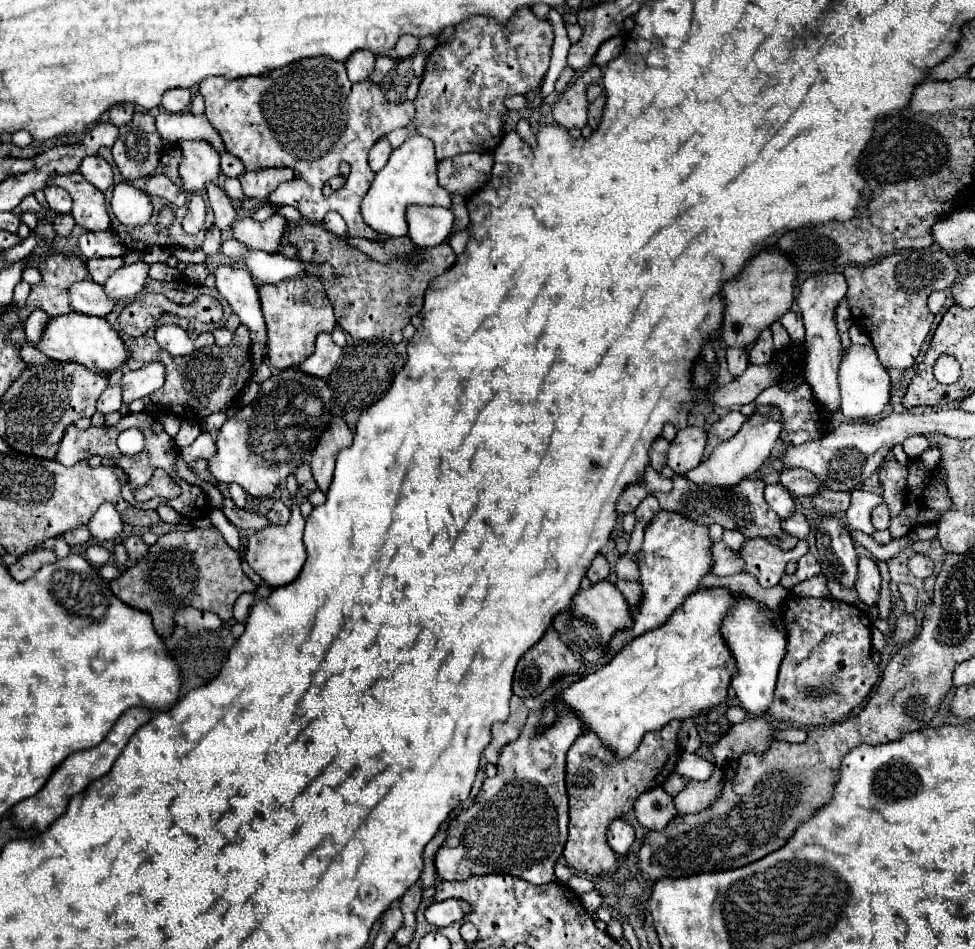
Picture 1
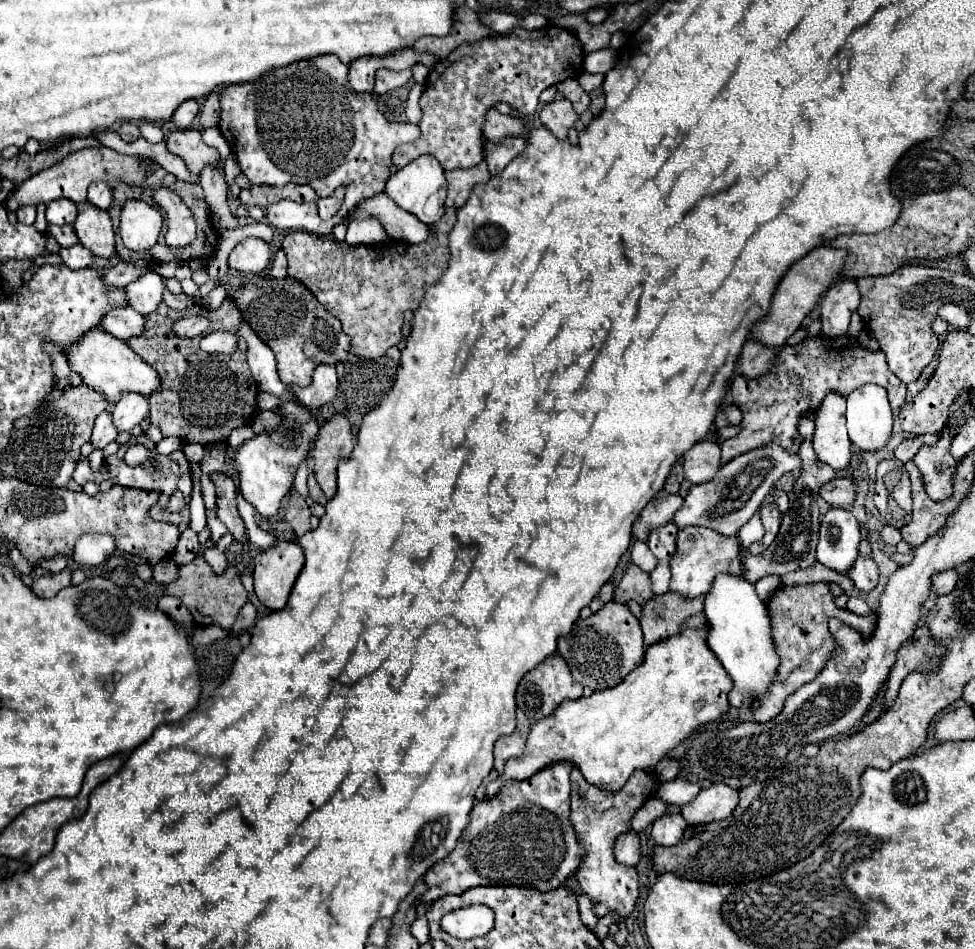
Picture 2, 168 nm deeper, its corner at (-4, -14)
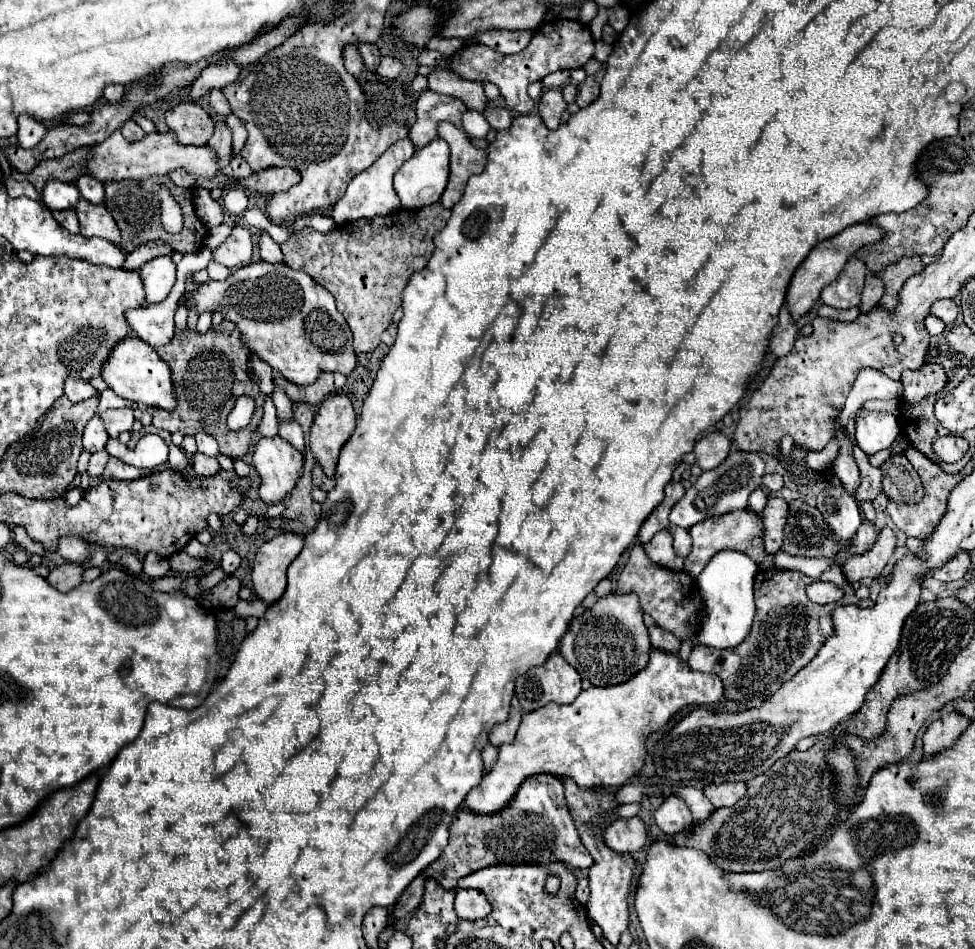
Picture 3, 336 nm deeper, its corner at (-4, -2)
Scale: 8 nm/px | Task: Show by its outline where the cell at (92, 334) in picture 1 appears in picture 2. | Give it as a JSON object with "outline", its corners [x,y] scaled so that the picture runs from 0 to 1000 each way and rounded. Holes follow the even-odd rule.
{"outline":[[[96,346],[90,352],[82,356],[80,362],[74,362],[74,369],[70,373],[72,390],[80,392],[88,407],[103,413],[111,424],[119,426],[125,415],[129,413],[142,413],[146,417],[154,417],[164,411],[164,398],[162,392],[150,384],[129,360],[117,356],[115,352]]]}

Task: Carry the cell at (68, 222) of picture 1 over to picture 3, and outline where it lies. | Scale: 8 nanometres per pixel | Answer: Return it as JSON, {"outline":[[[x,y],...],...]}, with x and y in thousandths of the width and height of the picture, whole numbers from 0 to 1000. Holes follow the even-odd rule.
{"outline":[[[62,221],[62,223],[55,223],[55,230],[57,230],[59,236],[66,238],[70,244],[74,244],[74,247],[80,244],[80,230],[78,230],[78,223],[76,223],[76,221]]]}

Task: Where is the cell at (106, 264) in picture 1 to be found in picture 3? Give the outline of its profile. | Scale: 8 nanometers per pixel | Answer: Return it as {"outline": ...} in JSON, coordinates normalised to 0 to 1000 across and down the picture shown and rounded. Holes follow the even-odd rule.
{"outline":[[[166,253],[162,255],[152,255],[144,261],[139,261],[137,266],[133,266],[129,270],[129,276],[127,276],[127,282],[129,285],[142,285],[148,276],[160,272],[160,270],[168,270],[168,268],[176,268],[176,261],[172,257],[168,257]]]}

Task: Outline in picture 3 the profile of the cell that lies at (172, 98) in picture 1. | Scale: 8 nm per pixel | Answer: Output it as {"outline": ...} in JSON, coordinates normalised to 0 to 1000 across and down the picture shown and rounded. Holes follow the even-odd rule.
{"outline":[[[213,67],[203,84],[199,84],[199,89],[195,91],[195,105],[201,107],[205,105],[213,95],[217,93],[230,93],[232,89],[238,89],[246,78],[246,72],[242,72],[242,67],[232,67],[232,70],[226,70],[226,67]]]}

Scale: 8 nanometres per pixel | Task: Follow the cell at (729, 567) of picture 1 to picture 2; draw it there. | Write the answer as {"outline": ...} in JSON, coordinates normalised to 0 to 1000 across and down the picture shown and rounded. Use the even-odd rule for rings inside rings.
{"outline":[[[836,436],[826,438],[821,443],[818,454],[825,462],[825,468],[818,476],[818,481],[823,483],[823,502],[816,506],[814,510],[814,518],[810,521],[810,537],[804,542],[802,546],[802,554],[800,561],[794,569],[794,573],[782,582],[779,586],[771,586],[767,582],[763,582],[761,592],[765,596],[763,609],[767,613],[777,613],[782,607],[788,605],[796,605],[796,607],[804,607],[808,603],[814,601],[823,601],[823,599],[831,599],[837,594],[837,573],[839,573],[839,558],[841,558],[841,540],[839,540],[839,514],[843,510],[847,510],[851,504],[857,502],[857,497],[853,497],[851,491],[837,491],[837,478],[833,472],[833,462],[836,452]]]}

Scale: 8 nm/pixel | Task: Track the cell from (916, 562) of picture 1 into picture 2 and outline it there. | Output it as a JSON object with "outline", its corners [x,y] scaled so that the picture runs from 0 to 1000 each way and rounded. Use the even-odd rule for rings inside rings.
{"outline":[[[970,601],[970,603],[962,603],[958,605],[956,609],[956,622],[960,626],[972,626],[981,620],[981,613],[983,613],[983,603],[981,601]]]}

